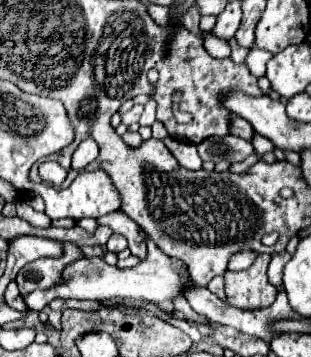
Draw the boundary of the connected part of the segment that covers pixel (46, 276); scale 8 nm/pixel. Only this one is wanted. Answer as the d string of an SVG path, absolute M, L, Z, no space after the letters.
M64 243L64 253L58 259L36 259L28 265L24 265L16 277L16 283L24 293L34 291L34 289L50 289L52 285L60 285L62 281L62 271L72 263L78 261L82 255L80 247L72 245L72 243Z

